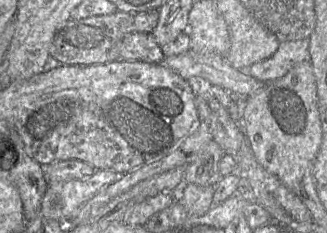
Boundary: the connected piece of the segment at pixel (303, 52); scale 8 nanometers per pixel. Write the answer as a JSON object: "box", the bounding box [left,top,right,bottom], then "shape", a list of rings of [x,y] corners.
{"box":[246,39,310,83],"shape":[[[309,39],[280,42],[272,57],[251,65],[246,72],[263,83],[269,83],[284,77],[295,65],[304,61],[310,61]]]}

